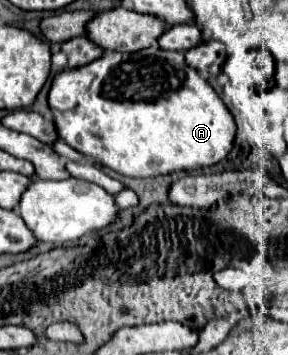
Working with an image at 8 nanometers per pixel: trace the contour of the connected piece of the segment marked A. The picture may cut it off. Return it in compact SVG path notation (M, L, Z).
M149 46L143 48L139 52L133 54L121 54L121 52L103 52L103 56L99 60L95 60L93 64L87 64L83 68L75 68L75 70L63 70L61 74L57 74L53 78L53 86L49 92L49 108L55 116L55 124L57 124L57 132L59 136L77 152L89 156L89 158L97 158L103 162L103 166L123 174L123 176L133 176L133 178L151 178L151 176L163 176L163 174L175 174L175 172L191 172L203 166L213 166L217 162L221 162L233 148L233 140L237 134L237 124L233 114L227 110L225 102L221 100L221 96L213 90L213 86L201 78L201 74L187 66L183 52L167 52L161 50L157 46Z

